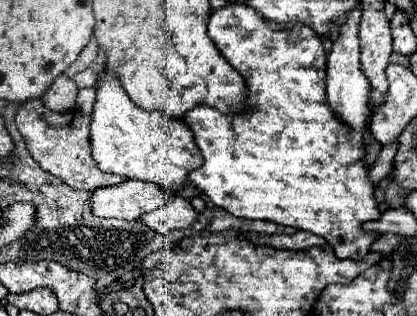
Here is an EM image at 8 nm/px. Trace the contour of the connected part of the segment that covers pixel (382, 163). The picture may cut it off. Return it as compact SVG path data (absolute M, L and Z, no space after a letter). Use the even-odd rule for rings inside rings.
M392 142L390 146L382 148L378 160L370 168L370 182L372 182L372 186L378 186L378 182L390 174L392 166L394 166L394 154L396 154L396 142Z

